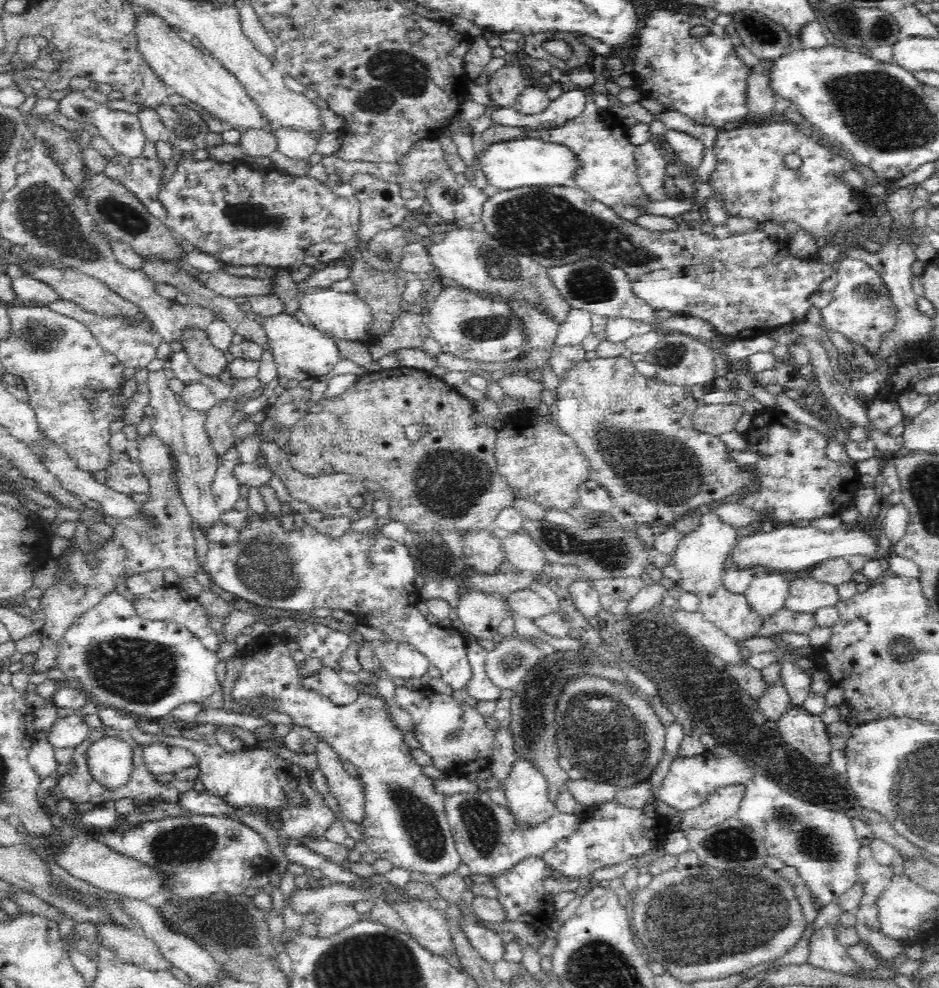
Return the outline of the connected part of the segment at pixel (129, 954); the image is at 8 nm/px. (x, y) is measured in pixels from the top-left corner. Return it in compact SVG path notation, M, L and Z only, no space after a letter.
M98 925L104 945L114 947L118 957L134 968L172 972L173 964L160 953L160 947L139 930L116 925Z

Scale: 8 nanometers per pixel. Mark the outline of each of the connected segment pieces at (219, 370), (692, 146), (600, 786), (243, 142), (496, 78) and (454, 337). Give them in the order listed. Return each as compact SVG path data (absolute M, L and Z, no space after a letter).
M188 327L182 329L181 344L188 353L190 363L202 374L220 376L229 366L229 353L219 350L209 339L207 329Z
M666 130L665 146L674 154L674 159L689 172L697 170L704 160L705 146L689 134L676 130Z
M584 778L568 779L565 784L568 785L570 793L574 793L574 797L580 804L590 808L616 800L616 794L618 794L620 789L624 788L624 786L619 788L618 785Z
M253 128L241 131L238 144L224 143L222 146L206 146L208 157L218 162L231 162L257 156L264 157L278 150L278 137L274 129Z
M504 65L490 74L486 87L494 106L510 108L528 84L520 65Z
M446 282L442 291L433 303L430 304L430 310L425 315L425 323L429 330L430 336L436 339L443 348L443 351L458 356L464 360L474 360L484 363L512 362L521 358L528 346L528 333L524 321L514 314L510 309L508 300L500 295L490 296L482 295L478 291L473 291L464 287L456 286L453 283Z

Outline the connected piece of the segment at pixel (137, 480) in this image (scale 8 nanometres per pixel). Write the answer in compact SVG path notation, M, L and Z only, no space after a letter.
M127 453L114 456L105 474L106 486L118 493L130 496L149 492L149 478L144 476L141 466L131 461Z

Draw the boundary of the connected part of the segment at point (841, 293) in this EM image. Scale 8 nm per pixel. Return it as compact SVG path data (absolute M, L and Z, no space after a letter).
M846 257L838 263L837 285L832 290L833 299L821 309L822 328L842 333L854 343L866 345L871 355L876 354L883 332L890 331L897 322L897 310L890 300L887 288L878 273L866 262Z

